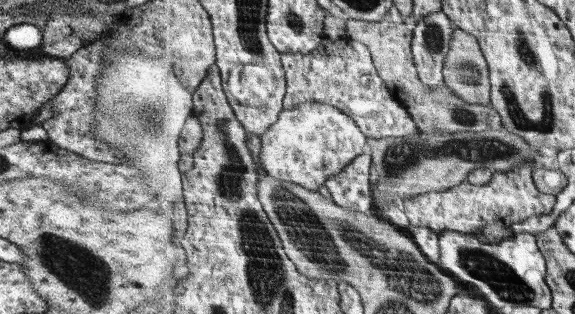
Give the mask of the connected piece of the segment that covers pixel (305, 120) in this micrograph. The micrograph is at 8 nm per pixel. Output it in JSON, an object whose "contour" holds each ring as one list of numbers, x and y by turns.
{"contour":[[309,101,297,105,293,110,283,110,279,115,279,120,275,122,274,125,271,125,265,134,262,134,262,166,267,174,274,176,278,179,285,179,286,181,292,183,299,183,301,186,307,187,309,190,319,190,321,186,325,186,328,178,330,176,338,175,352,160,355,160,358,156,365,153,369,149,369,138,361,130,360,126,354,118,351,118,351,115,345,114,342,110,339,110,339,107,327,104,320,103,315,101]]}

